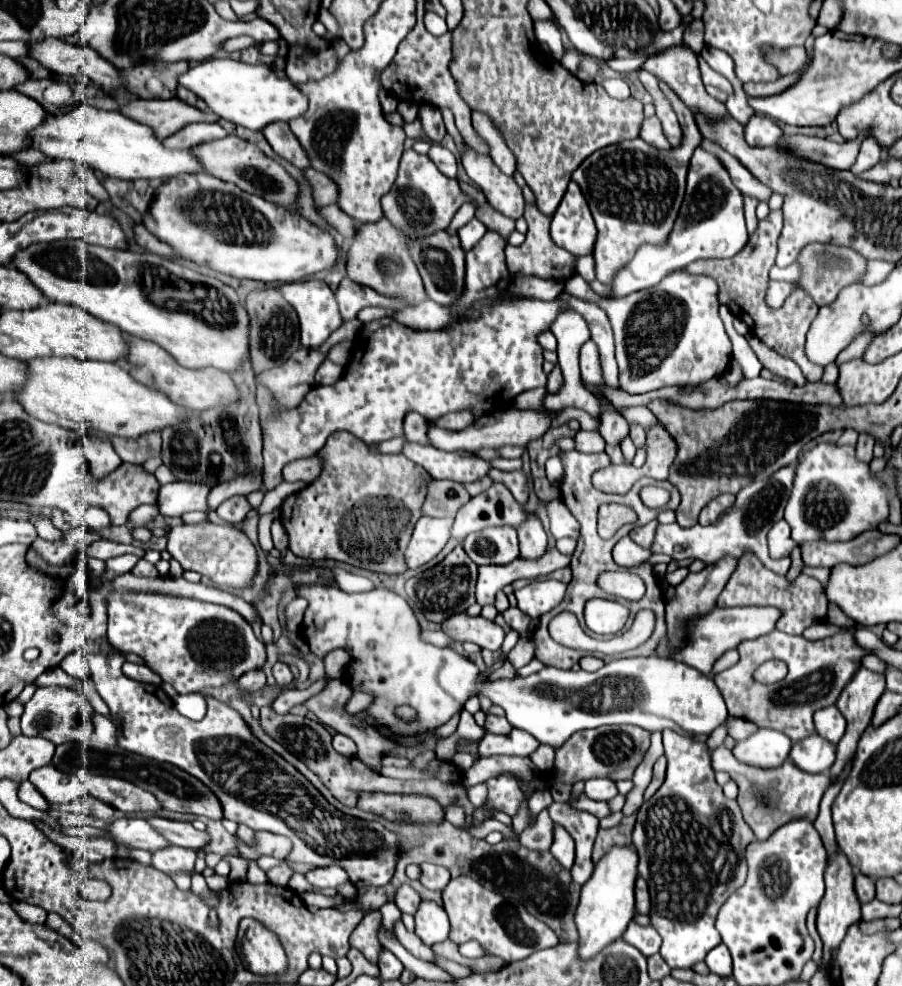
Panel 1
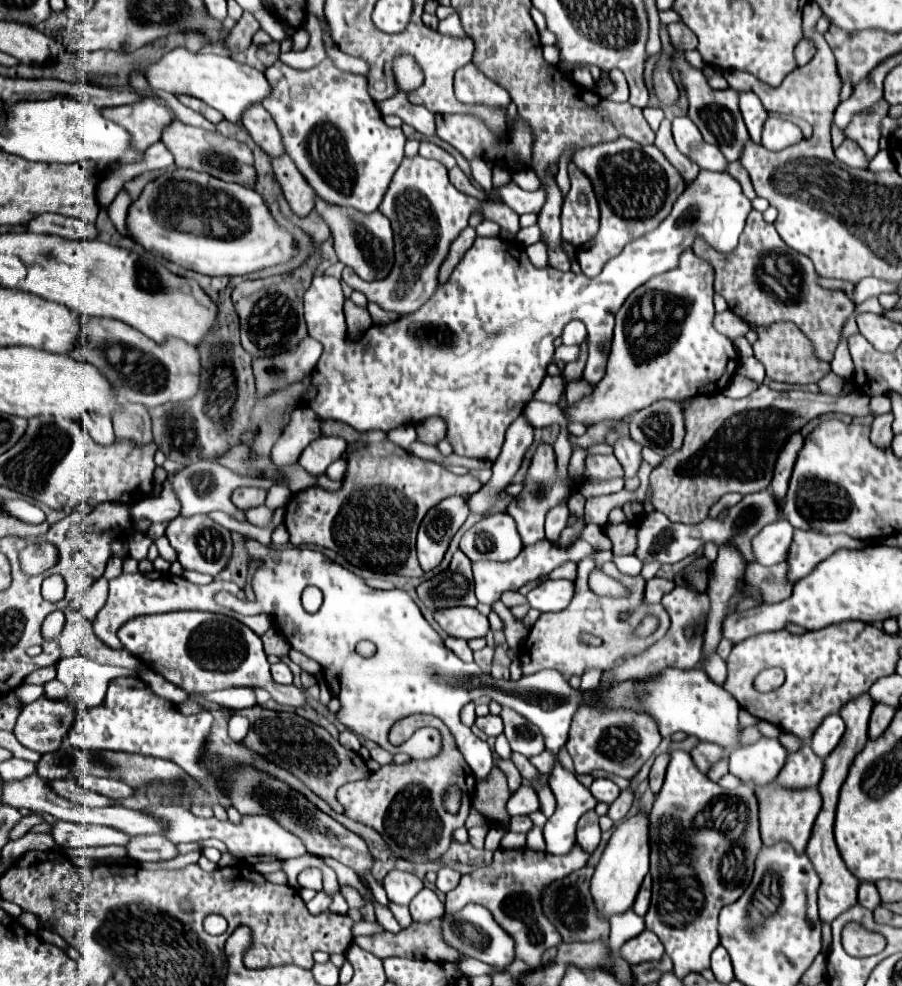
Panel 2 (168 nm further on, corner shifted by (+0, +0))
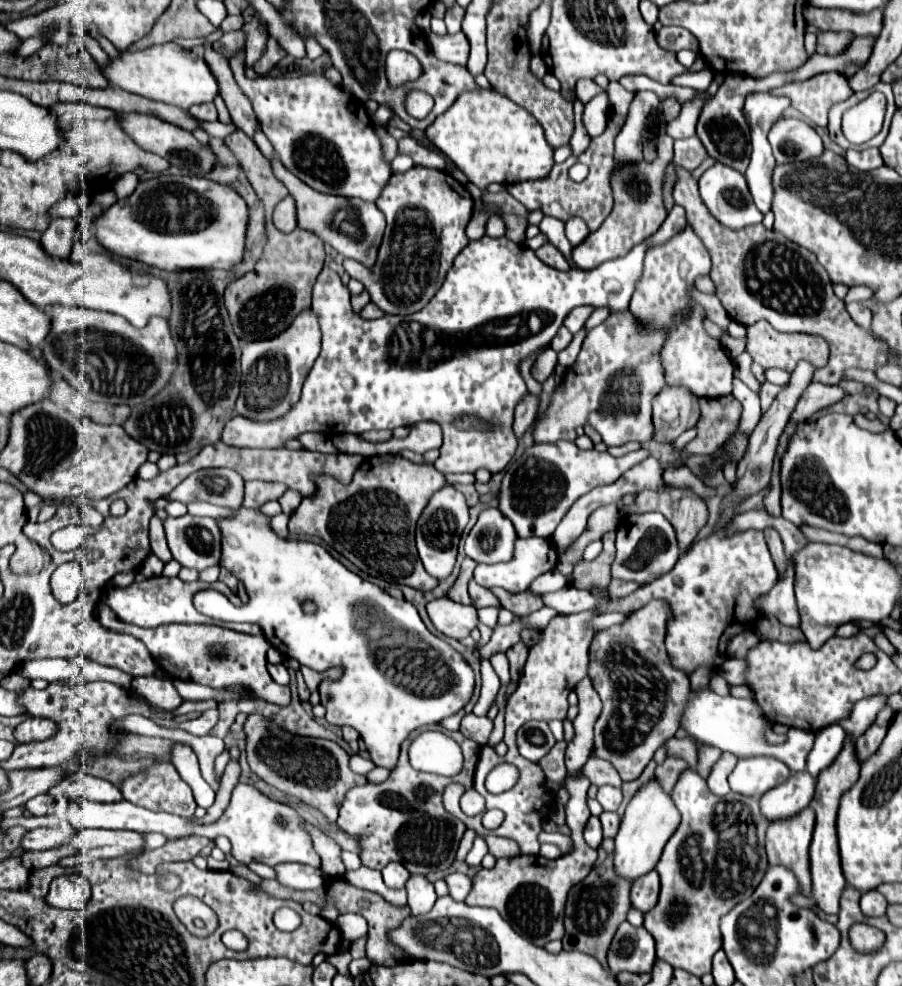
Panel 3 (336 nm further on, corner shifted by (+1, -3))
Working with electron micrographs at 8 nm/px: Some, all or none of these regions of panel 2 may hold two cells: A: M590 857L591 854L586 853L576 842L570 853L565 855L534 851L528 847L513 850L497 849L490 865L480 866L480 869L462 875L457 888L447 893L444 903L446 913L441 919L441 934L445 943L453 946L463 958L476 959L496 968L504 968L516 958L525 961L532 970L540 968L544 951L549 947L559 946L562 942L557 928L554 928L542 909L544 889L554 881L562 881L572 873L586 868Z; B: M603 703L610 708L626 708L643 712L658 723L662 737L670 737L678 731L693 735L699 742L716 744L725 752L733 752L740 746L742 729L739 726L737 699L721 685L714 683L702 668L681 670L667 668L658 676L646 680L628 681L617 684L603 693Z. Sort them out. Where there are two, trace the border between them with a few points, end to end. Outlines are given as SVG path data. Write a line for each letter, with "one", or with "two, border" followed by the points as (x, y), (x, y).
A: two, border (446, 912), (458, 910), (469, 902), (484, 906), (513, 939), (515, 958)
B: one

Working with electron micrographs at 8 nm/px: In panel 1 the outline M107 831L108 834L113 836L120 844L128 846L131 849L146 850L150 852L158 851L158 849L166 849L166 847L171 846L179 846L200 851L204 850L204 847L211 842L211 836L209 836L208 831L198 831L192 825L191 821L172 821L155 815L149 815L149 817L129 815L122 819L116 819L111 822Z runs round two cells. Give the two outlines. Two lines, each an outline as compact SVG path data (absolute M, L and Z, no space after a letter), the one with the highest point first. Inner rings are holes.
M129 815L116 819L107 831L117 842L131 849L154 852L172 846L162 833L153 828L147 816Z
M149 815L148 820L153 825L153 828L162 833L162 836L166 837L166 840L172 846L200 851L204 850L204 847L211 842L211 836L209 836L208 831L198 831L191 821L172 821L155 815Z

